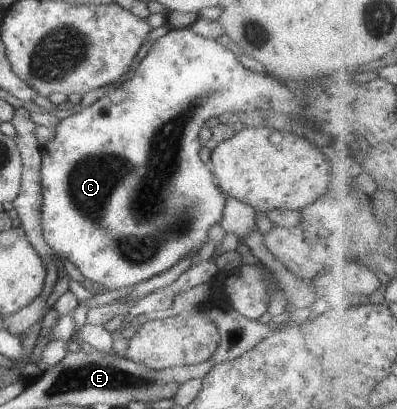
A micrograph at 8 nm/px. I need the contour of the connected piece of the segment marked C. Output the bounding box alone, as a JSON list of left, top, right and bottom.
[41,28,291,290]

